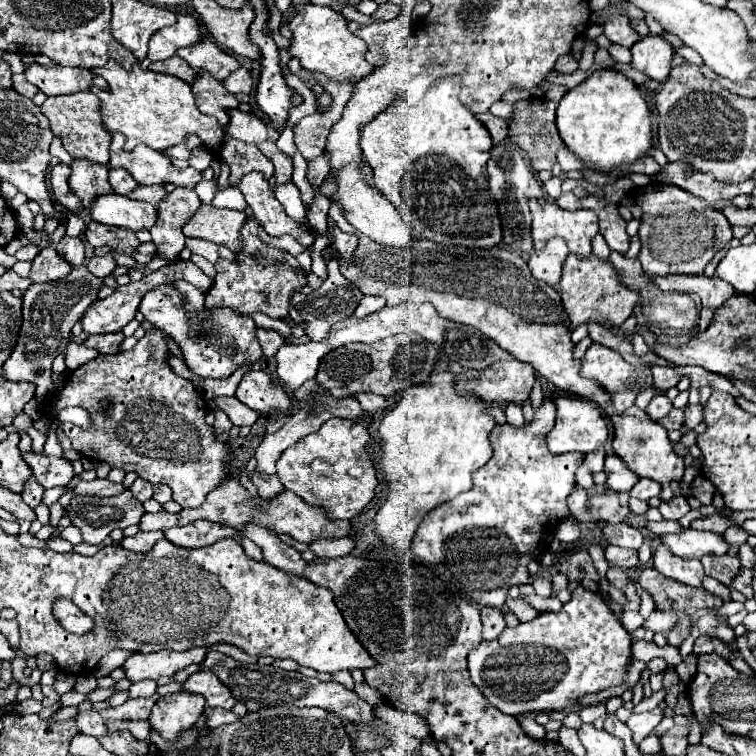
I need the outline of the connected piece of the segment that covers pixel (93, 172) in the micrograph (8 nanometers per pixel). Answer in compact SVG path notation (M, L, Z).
M72 160L70 170L70 188L82 200L86 210L92 208L92 202L98 196L114 192L108 184L108 166L90 164L88 160Z

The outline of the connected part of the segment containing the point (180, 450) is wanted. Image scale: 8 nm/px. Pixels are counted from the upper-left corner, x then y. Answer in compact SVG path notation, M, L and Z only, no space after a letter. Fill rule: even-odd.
M154 330L148 332L134 350L114 354L114 356L104 356L100 354L98 358L86 362L78 370L70 372L64 388L60 388L52 400L50 406L60 412L66 406L82 406L90 412L92 418L92 428L80 428L76 424L64 422L64 434L72 440L72 448L78 450L82 456L94 460L94 462L106 462L110 468L120 468L124 472L136 472L140 478L144 478L150 484L166 484L172 490L174 502L178 502L182 508L198 508L208 492L218 488L224 480L230 478L230 462L232 462L232 452L228 442L220 442L214 434L214 428L204 422L206 416L206 400L202 394L194 388L194 384L186 378L176 376L168 362L168 346L160 340L162 332ZM150 350L156 350L156 358L150 358ZM102 396L110 396L114 400L114 408L110 416L102 416L100 412L100 402Z

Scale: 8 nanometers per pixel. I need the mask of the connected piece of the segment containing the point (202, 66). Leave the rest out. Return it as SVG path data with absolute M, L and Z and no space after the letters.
M204 38L198 44L190 46L190 48L182 48L178 50L178 56L182 60L186 60L192 70L196 72L210 72L216 80L226 80L226 76L230 76L234 70L240 68L238 60L230 54L226 54L224 50L220 50L212 40Z

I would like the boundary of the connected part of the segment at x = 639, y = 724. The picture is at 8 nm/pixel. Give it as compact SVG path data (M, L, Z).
M654 708L654 710L644 712L644 714L632 714L626 724L634 734L634 744L640 744L660 720L662 720L662 710L660 708Z

